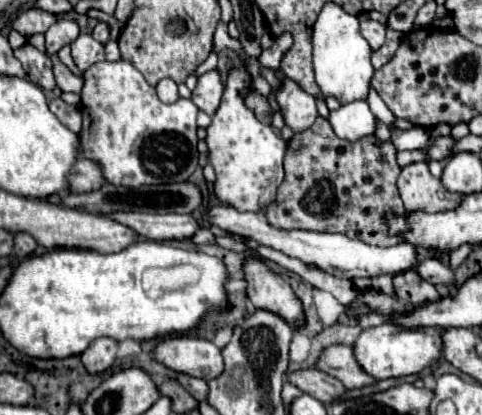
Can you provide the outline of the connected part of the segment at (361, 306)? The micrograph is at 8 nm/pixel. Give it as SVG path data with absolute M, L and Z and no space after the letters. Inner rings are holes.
M355 299L353 303L349 303L349 305L347 305L345 313L347 313L347 317L349 317L349 319L355 319L355 321L361 321L363 317L371 315L373 311L369 309L369 305L365 305L365 303L361 303L359 299Z

